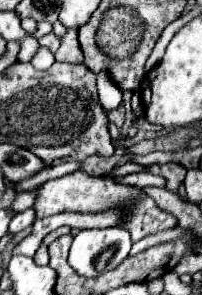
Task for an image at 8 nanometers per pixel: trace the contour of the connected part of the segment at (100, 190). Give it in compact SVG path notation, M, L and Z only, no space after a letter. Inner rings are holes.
M81 170L71 172L67 176L61 176L61 178L55 178L55 180L47 180L39 188L39 194L37 194L33 208L37 212L37 218L43 218L43 216L59 214L59 212L83 212L83 214L107 212L113 206L117 206L119 210L127 210L121 226L125 226L131 232L133 242L141 240L143 236L157 234L157 232L163 232L163 230L177 226L175 216L159 210L159 206L141 188L125 186L125 184L117 182L113 176L89 176Z

